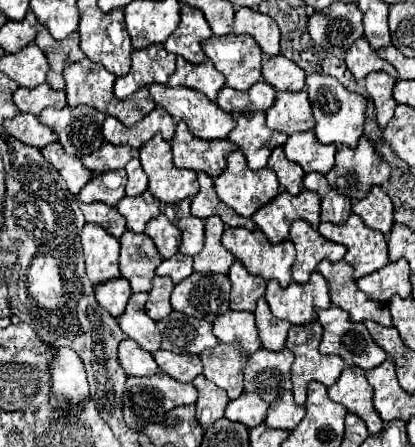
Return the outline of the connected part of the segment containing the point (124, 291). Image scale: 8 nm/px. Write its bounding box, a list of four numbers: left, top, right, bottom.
[95,278,131,318]

